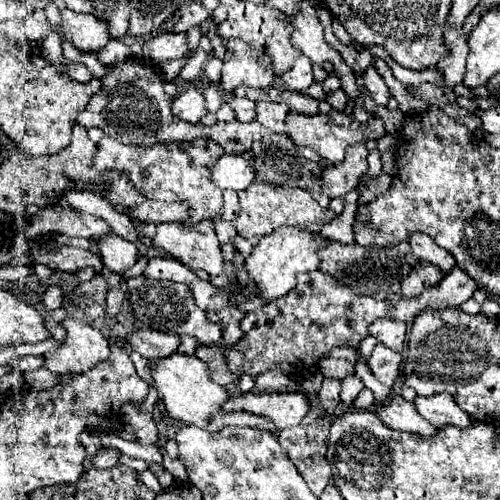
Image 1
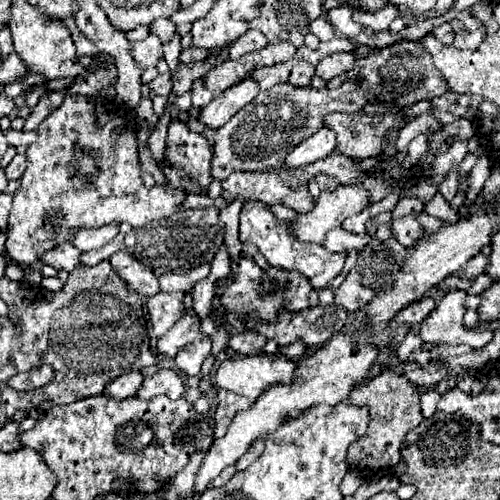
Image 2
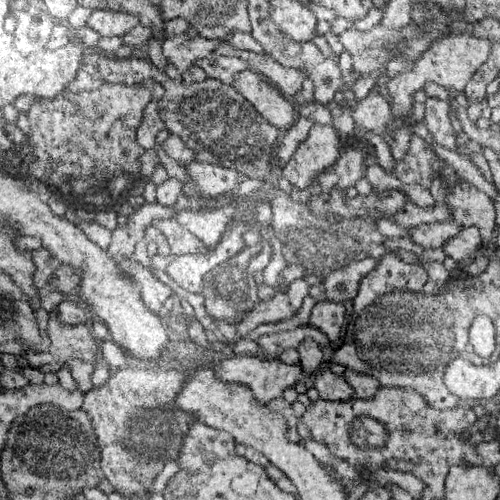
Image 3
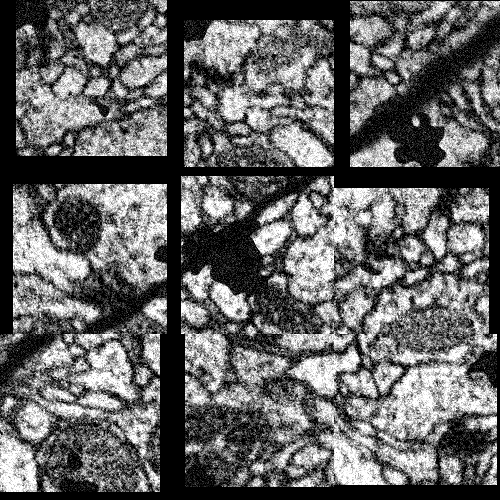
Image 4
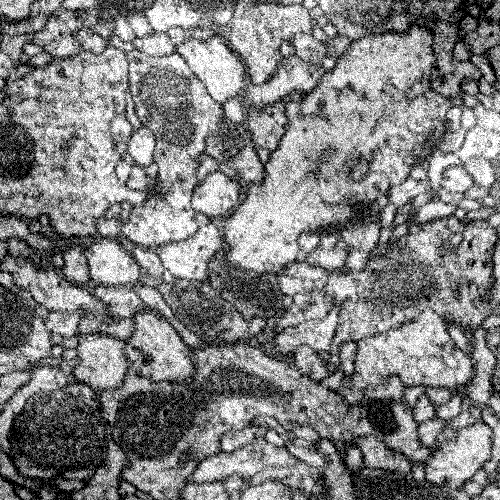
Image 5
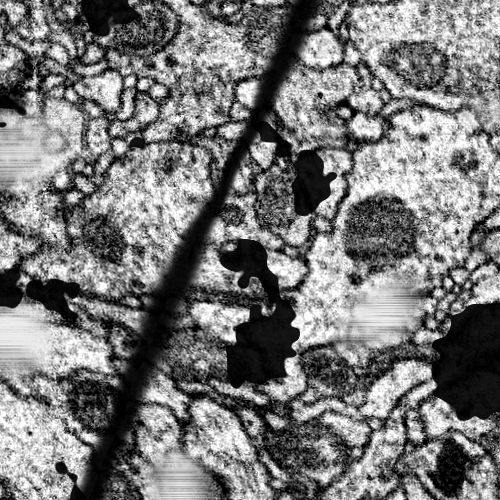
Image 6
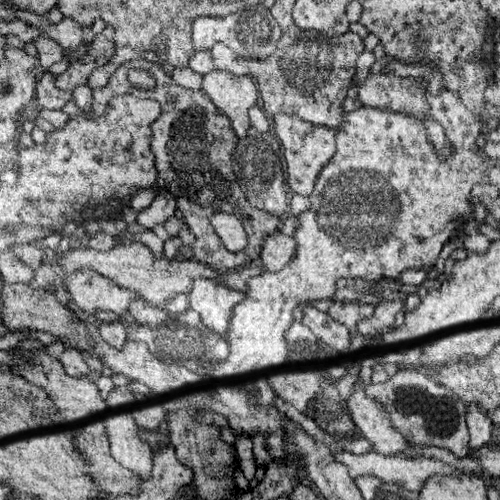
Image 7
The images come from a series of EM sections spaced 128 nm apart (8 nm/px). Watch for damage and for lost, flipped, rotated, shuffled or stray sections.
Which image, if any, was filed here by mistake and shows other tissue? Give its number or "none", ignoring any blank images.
none

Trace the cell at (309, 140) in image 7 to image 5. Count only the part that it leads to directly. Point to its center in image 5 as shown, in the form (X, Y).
(268, 126)

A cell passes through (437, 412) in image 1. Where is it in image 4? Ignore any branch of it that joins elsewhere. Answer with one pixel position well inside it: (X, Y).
(386, 375)

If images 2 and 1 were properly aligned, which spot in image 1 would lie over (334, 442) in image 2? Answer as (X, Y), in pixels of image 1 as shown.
(218, 475)

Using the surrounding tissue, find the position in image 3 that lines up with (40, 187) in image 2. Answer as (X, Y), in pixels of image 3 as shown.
(460, 187)

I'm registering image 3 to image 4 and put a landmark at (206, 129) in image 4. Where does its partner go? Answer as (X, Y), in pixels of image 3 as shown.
(162, 66)

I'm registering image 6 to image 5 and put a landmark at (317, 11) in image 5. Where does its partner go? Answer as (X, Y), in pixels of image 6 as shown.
(357, 73)

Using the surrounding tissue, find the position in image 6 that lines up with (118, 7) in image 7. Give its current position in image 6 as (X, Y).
(162, 60)

